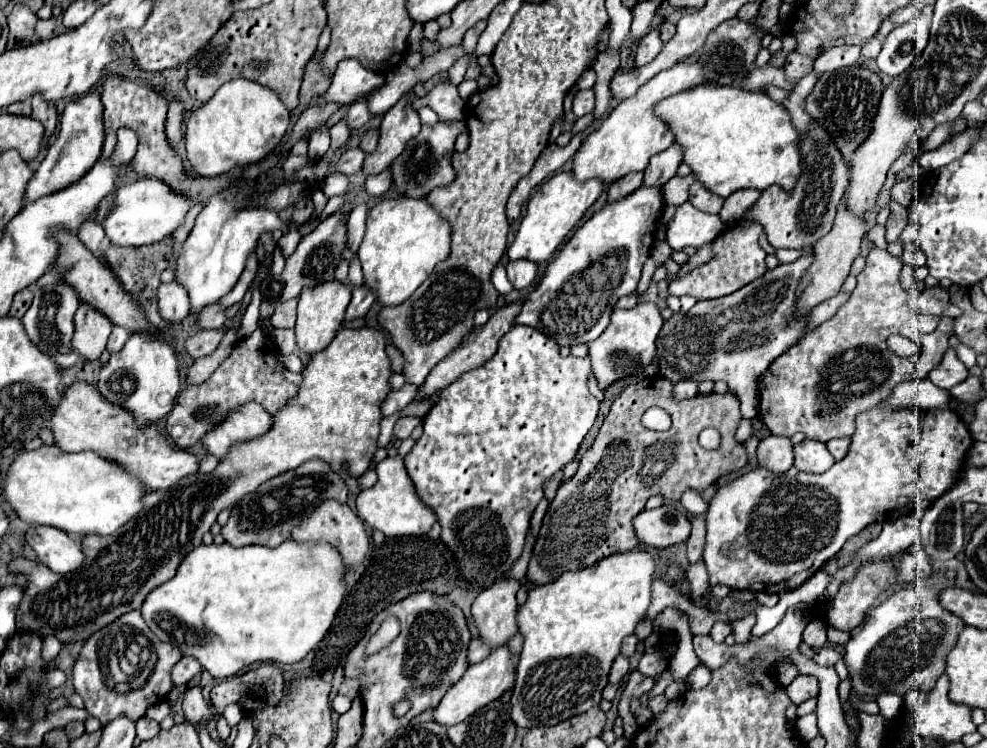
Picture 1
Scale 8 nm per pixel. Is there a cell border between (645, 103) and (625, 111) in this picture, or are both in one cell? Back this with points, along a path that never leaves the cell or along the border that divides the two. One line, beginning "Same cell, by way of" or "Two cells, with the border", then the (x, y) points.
Same cell, by way of (635, 105)

